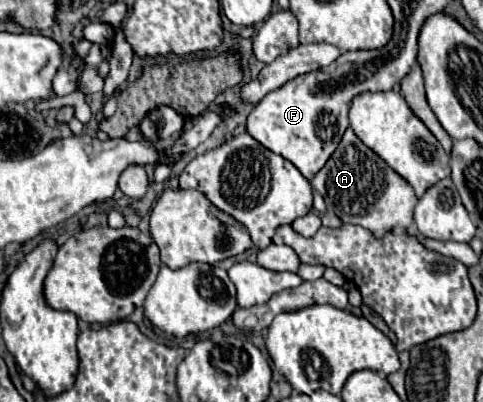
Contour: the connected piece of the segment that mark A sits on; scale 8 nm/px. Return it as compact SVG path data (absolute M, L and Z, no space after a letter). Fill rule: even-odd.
M353 129L345 131L339 147L325 167L311 179L311 185L323 195L327 207L343 223L367 227L373 235L383 235L395 227L409 229L413 225L413 209L417 205L413 187L375 151L363 145Z

